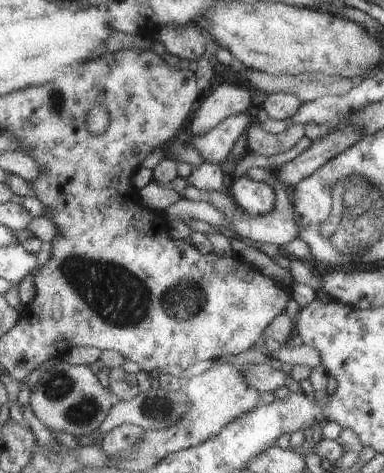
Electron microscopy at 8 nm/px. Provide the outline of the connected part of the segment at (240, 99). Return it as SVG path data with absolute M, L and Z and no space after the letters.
M225 82L207 91L199 110L195 111L189 131L202 135L215 128L219 122L231 115L252 110L251 91L245 84Z

